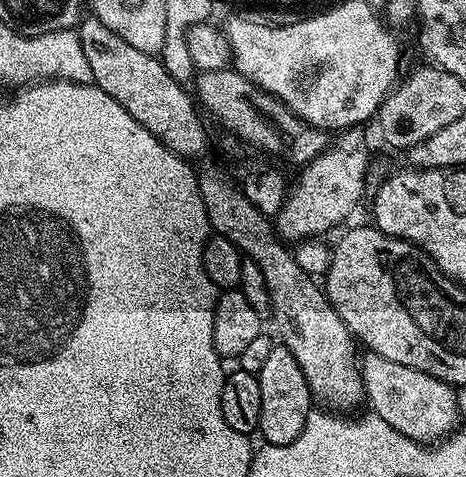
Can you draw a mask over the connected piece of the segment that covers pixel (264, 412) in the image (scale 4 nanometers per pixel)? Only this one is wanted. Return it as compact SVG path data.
M275 345L272 353L266 358L264 369L258 374L260 381L260 421L258 431L269 445L288 445L300 437L306 428L308 413L312 410L312 396L308 389L308 381L304 377L304 369L300 369L300 361L292 357L286 347Z

